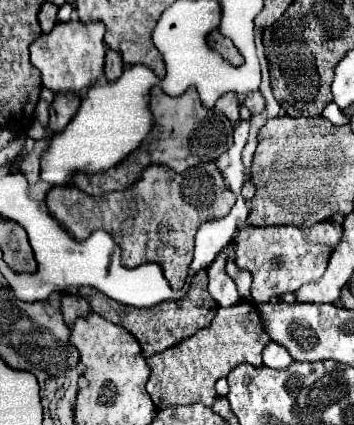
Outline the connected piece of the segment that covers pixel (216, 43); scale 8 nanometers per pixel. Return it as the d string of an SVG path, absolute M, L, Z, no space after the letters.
M215 29L209 37L207 37L209 47L213 47L223 59L227 59L231 65L241 65L243 57L239 55L239 51L235 49L235 45L231 43L231 39L227 39L225 35L221 35L219 29Z

